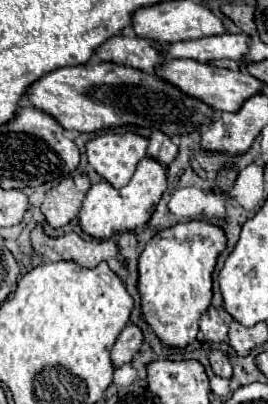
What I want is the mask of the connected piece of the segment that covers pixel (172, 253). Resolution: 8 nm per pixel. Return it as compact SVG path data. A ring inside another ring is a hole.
M187 221L159 231L143 249L137 265L141 317L159 337L163 347L183 349L195 341L199 319L211 305L211 275L225 243L225 233L209 221Z

